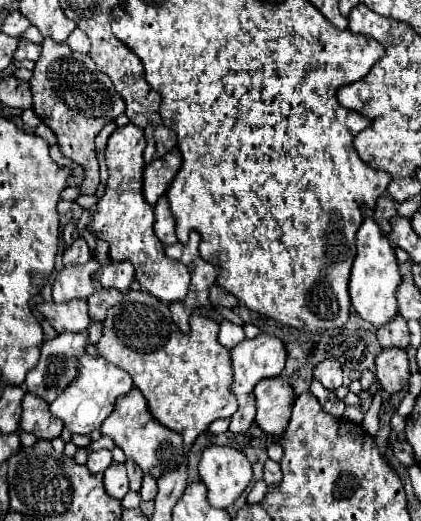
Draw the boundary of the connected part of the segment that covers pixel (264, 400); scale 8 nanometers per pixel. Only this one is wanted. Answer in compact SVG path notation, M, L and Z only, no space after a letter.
M282 378L260 380L254 388L256 394L256 424L270 436L280 436L288 428L292 406L294 406L294 390Z

